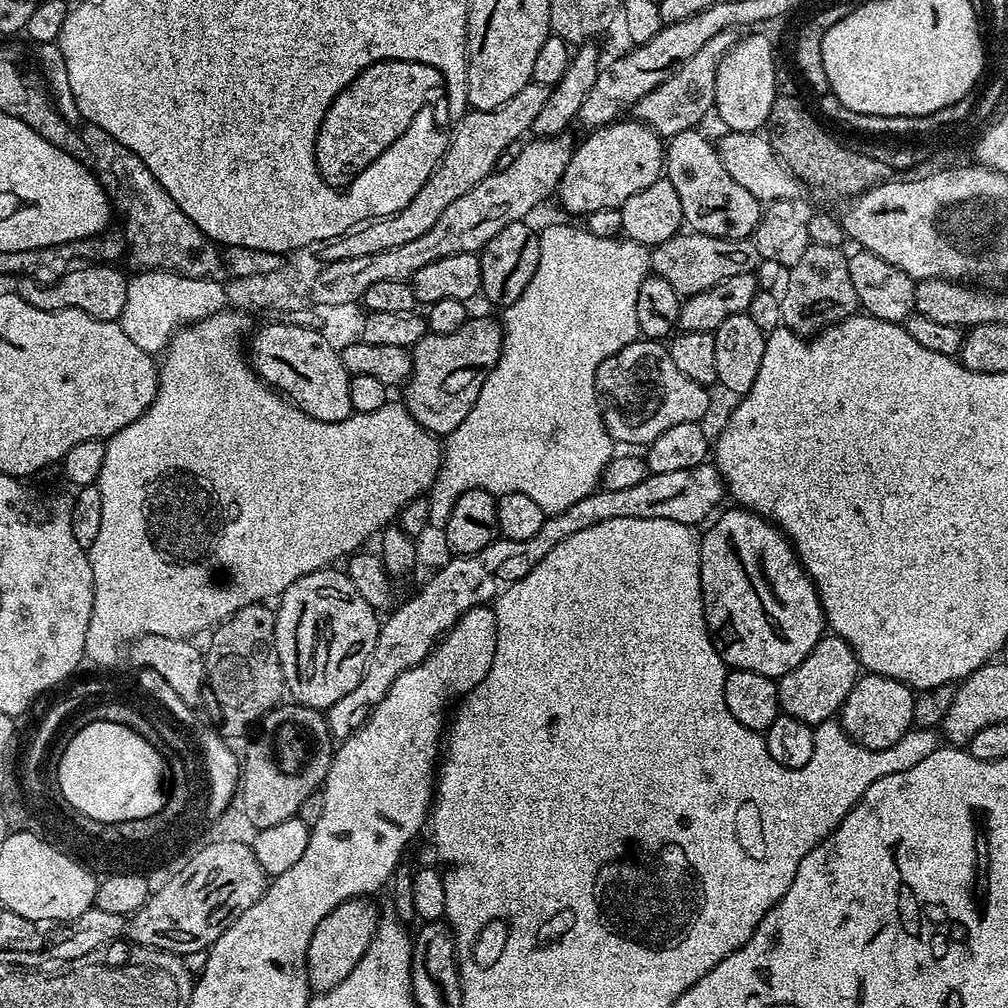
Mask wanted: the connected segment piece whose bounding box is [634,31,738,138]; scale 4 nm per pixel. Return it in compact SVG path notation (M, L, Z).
M735 31L714 34L714 38L710 38L710 42L706 42L706 46L694 54L694 58L690 58L673 76L662 82L662 86L650 90L650 94L638 101L634 106L635 119L641 124L649 124L662 138L671 138L682 130L696 128L699 120L707 112L713 111L716 103L716 71L737 39Z

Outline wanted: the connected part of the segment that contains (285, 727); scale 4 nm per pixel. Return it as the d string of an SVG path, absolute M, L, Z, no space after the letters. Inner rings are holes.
M288 702L273 708L264 717L262 727L272 732L268 740L272 740L272 756L280 752L280 764L248 764L248 768L252 768L252 772L248 772L252 784L248 784L248 801L242 808L252 808L252 812L256 812L256 816L247 820L256 830L293 819L302 802L323 785L334 755L332 732L328 728L327 715L321 709Z

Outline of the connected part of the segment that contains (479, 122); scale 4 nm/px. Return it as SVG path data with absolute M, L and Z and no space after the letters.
M527 84L502 106L494 110L477 112L469 110L462 119L455 121L456 129L452 132L452 141L447 141L444 155L440 157L436 169L426 178L426 182L414 194L414 198L406 206L402 206L389 216L377 215L362 224L356 224L350 231L344 232L336 239L327 241L318 255L322 261L345 260L346 258L366 258L366 254L378 254L382 250L394 250L394 246L402 246L406 242L426 234L442 210L462 198L466 190L474 190L482 178L496 171L496 163L510 142L529 135L534 118L538 118L538 110L542 110L542 102L546 102L550 88L546 84Z

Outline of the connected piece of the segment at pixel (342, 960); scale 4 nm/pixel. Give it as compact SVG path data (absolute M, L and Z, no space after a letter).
M354 899L338 905L315 927L307 954L308 981L313 991L329 991L354 970L354 966L367 952L378 919L378 912L368 902Z

